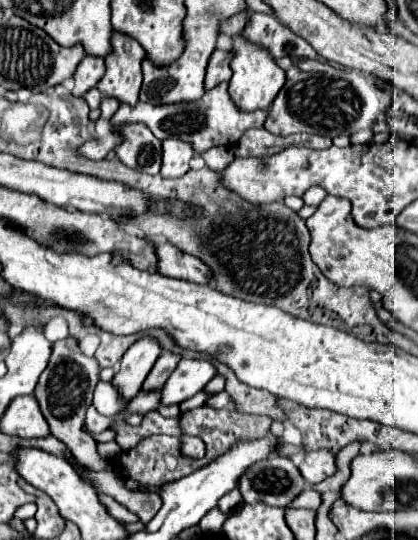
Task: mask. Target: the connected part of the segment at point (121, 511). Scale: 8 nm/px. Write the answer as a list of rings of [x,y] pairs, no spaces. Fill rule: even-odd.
[[[99,492],[99,500],[103,502],[103,506],[109,510],[109,514],[111,514],[113,518],[117,518],[117,520],[121,520],[121,522],[135,522],[135,520],[139,520],[133,512],[129,512],[125,506],[121,506],[115,498]]]

